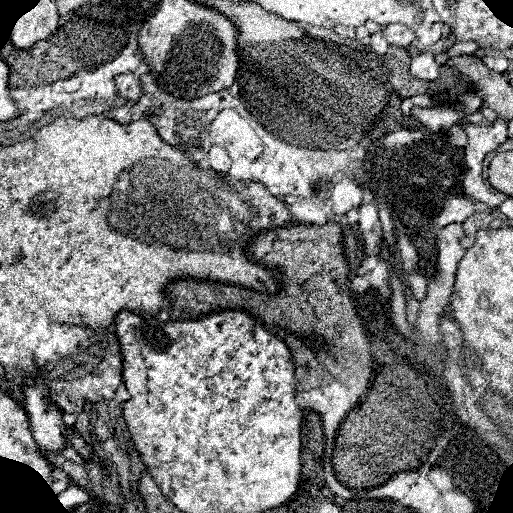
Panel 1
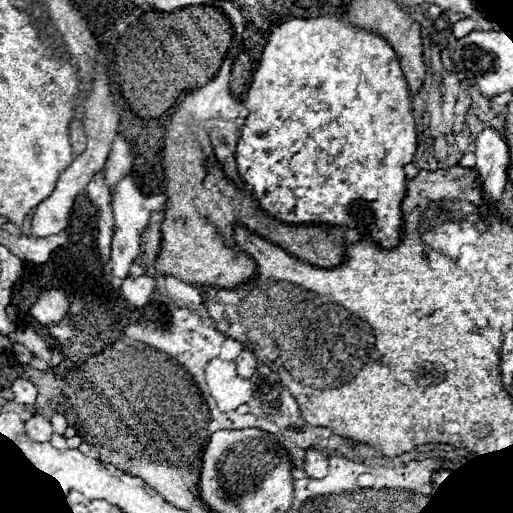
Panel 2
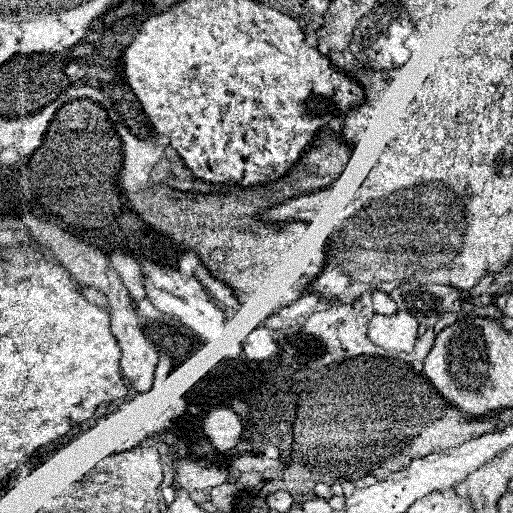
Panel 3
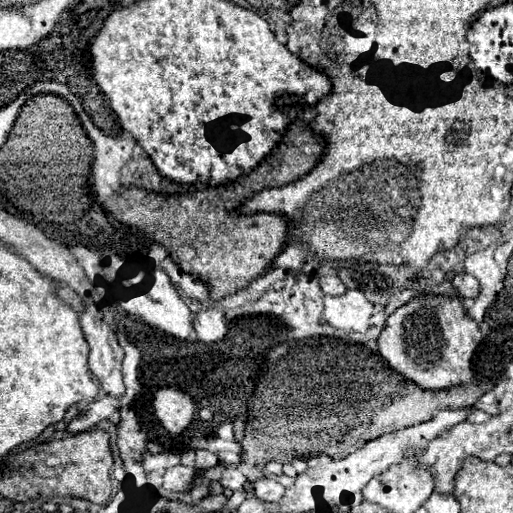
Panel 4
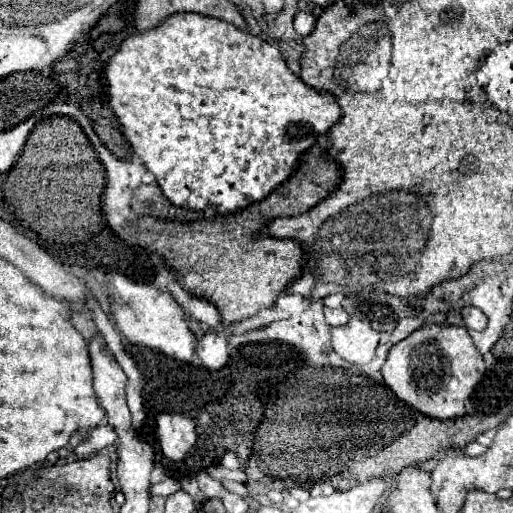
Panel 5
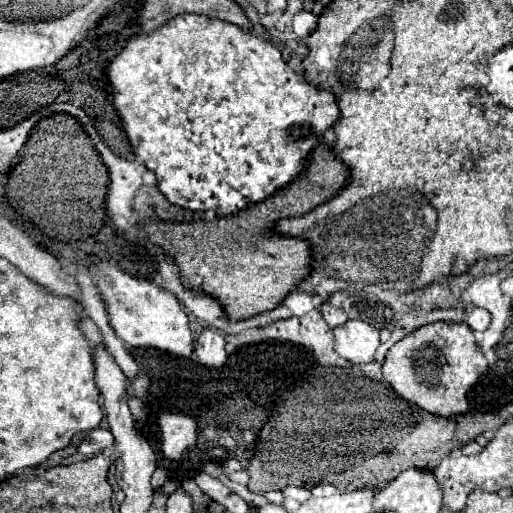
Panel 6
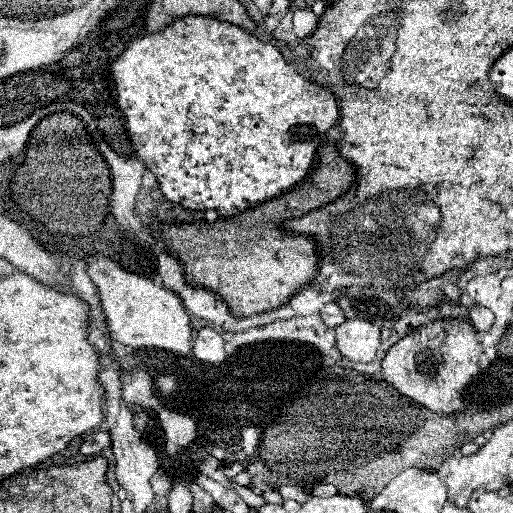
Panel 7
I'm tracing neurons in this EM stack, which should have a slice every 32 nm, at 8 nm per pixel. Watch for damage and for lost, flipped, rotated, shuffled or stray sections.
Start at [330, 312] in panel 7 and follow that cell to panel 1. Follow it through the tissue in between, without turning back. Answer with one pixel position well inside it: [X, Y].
[218, 157]

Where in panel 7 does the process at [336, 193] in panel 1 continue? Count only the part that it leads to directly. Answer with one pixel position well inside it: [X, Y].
[209, 346]

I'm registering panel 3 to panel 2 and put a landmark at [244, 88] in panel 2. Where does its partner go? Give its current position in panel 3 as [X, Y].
[147, 128]

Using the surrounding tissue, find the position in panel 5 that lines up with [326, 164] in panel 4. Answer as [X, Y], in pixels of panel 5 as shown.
[334, 194]

